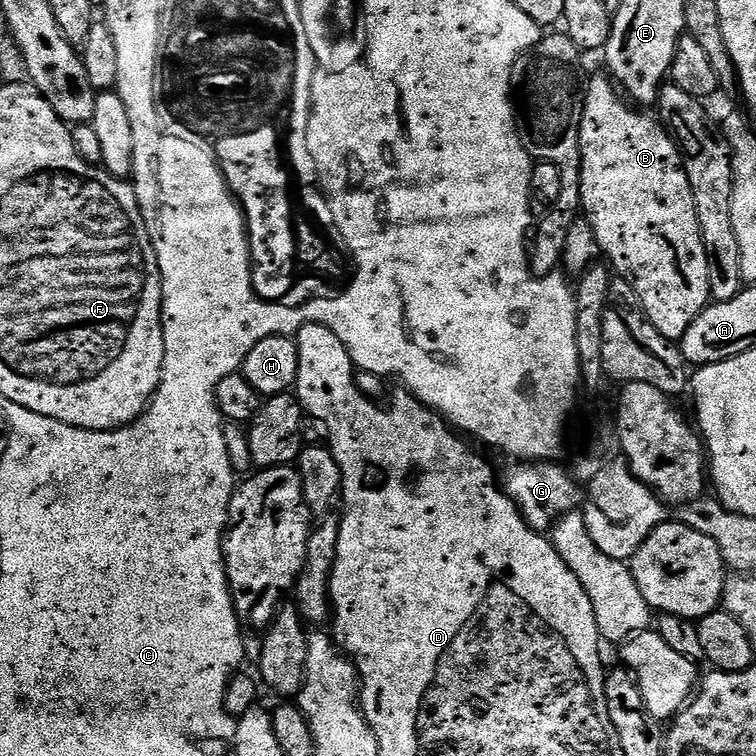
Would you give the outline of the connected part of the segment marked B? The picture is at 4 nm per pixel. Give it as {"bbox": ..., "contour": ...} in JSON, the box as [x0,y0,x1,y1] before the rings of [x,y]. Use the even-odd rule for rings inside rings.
{"bbox":[580,75,710,342],"contour":[[[607,75],[587,81],[580,123],[580,206],[583,219],[590,222],[594,238],[598,238],[603,259],[619,279],[621,276],[632,287],[640,311],[658,334],[679,342],[690,322],[710,303],[706,250],[698,230],[698,214],[694,210],[694,194],[690,194],[690,178],[686,178],[684,157],[663,123],[644,112],[647,111],[633,107]]]}

